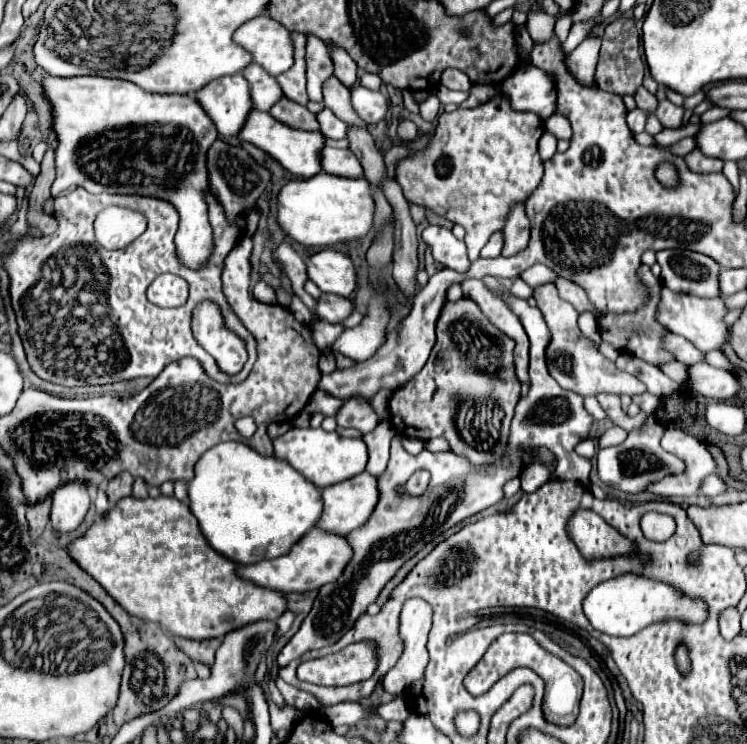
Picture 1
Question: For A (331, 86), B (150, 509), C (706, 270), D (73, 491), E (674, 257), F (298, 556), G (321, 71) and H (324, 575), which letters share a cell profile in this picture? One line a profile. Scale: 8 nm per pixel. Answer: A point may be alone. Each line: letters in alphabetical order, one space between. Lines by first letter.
A
B
C E
D
F H
G

